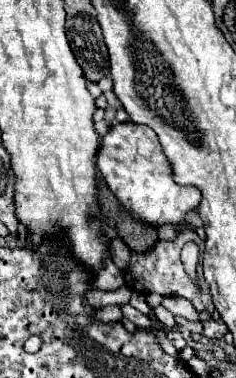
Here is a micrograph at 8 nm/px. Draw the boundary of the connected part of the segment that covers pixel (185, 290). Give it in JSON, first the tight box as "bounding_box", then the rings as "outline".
{"bounding_box":[126,229,214,311],"outline":[[[184,229],[178,233],[178,237],[174,241],[158,241],[156,247],[152,251],[148,251],[146,255],[140,253],[132,253],[130,257],[130,273],[126,273],[126,281],[128,287],[136,287],[140,291],[146,293],[160,293],[160,295],[178,295],[184,299],[190,299],[194,303],[194,307],[198,311],[214,311],[214,303],[210,299],[210,291],[208,291],[208,283],[202,277],[202,267],[198,267],[198,281],[192,281],[190,275],[184,271],[184,265],[180,261],[180,249],[184,247],[186,241],[194,241],[200,249],[204,249],[204,241],[198,239],[194,229]]]}

